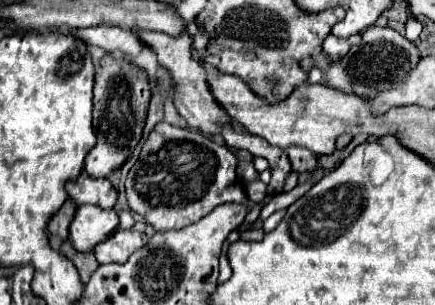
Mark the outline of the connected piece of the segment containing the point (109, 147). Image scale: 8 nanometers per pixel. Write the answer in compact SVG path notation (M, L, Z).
M105 56L101 60L101 70L95 76L93 94L93 132L97 136L97 144L85 158L85 172L93 178L107 178L127 162L141 140L151 102L151 86L147 74L131 62Z

